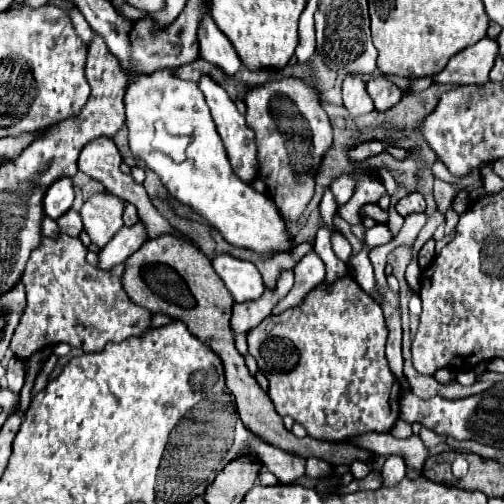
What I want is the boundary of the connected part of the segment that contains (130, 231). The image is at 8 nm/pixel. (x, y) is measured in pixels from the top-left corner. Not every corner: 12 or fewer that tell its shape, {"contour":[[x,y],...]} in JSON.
{"contour":[[143,223],[121,227],[99,251],[99,269],[111,271],[145,243]]}

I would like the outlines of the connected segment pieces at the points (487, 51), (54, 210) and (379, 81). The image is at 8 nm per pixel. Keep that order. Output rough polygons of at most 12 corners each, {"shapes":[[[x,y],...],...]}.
{"shapes":[[[485,37],[453,55],[437,83],[485,83],[499,45]],[[69,177],[55,181],[43,199],[45,215],[59,219],[71,209]],[[385,77],[367,81],[377,111],[391,109],[403,89]]]}

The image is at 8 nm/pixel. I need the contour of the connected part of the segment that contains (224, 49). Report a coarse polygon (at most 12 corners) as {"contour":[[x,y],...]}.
{"contour":[[211,17],[199,25],[201,57],[227,77],[239,73],[241,59]]}

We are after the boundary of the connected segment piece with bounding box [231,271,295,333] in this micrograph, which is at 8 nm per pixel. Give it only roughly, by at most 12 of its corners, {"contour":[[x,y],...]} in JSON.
{"contour":[[283,271],[275,291],[235,303],[231,329],[247,333],[291,291],[293,271]]}

